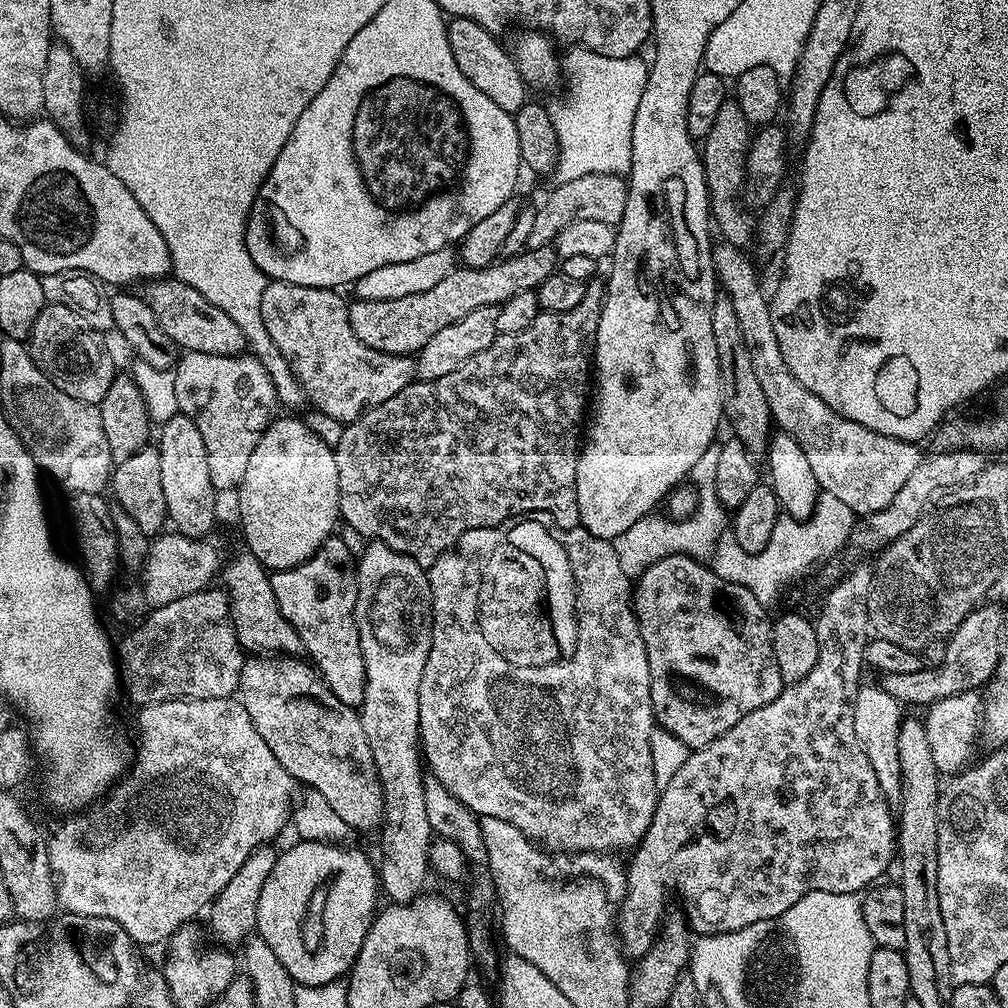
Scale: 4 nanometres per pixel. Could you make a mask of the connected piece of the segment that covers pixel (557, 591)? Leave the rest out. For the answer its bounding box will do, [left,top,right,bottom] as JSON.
[512,514,582,654]

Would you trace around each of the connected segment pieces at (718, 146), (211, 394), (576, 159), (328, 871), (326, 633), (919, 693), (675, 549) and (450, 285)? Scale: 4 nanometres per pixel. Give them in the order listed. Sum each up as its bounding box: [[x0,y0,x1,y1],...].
[[702,98,758,250],[174,352,277,493],[550,46,649,182],[255,840,378,986],[271,538,366,709],[882,602,1005,706],[612,442,730,578],[348,246,558,356]]

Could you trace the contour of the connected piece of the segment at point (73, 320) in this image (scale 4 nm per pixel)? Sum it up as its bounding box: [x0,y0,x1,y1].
[26,303,118,406]

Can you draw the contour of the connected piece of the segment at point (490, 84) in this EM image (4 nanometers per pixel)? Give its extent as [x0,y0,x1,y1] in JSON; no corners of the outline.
[447,18,530,114]

